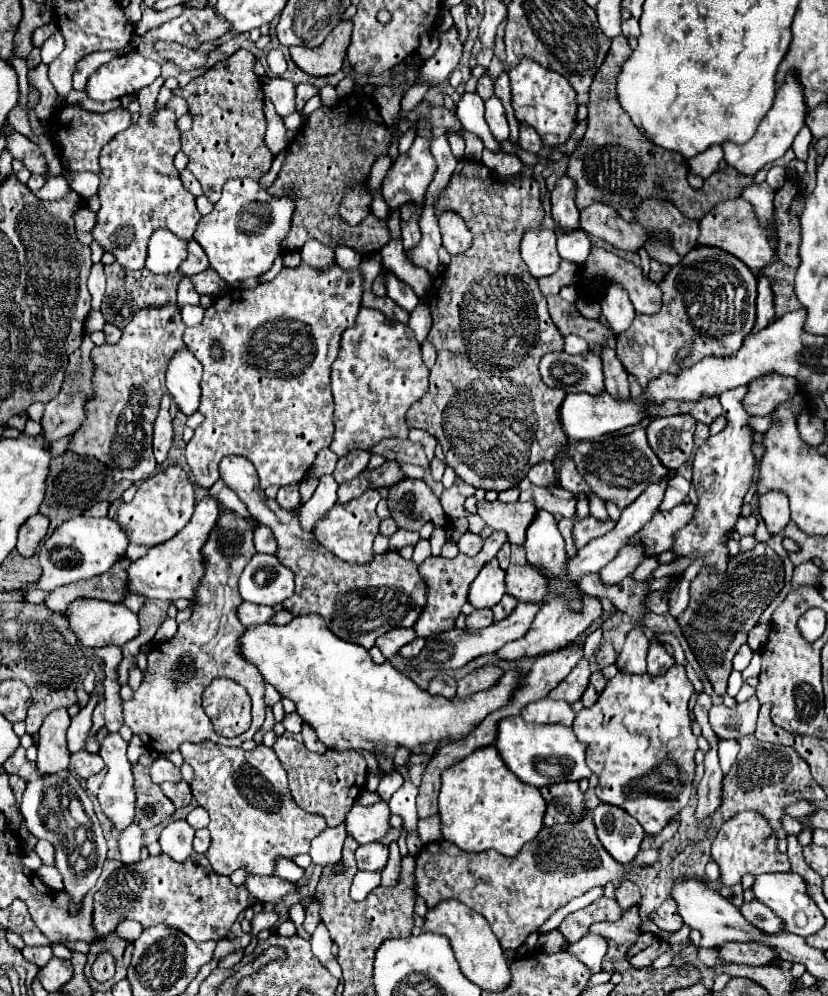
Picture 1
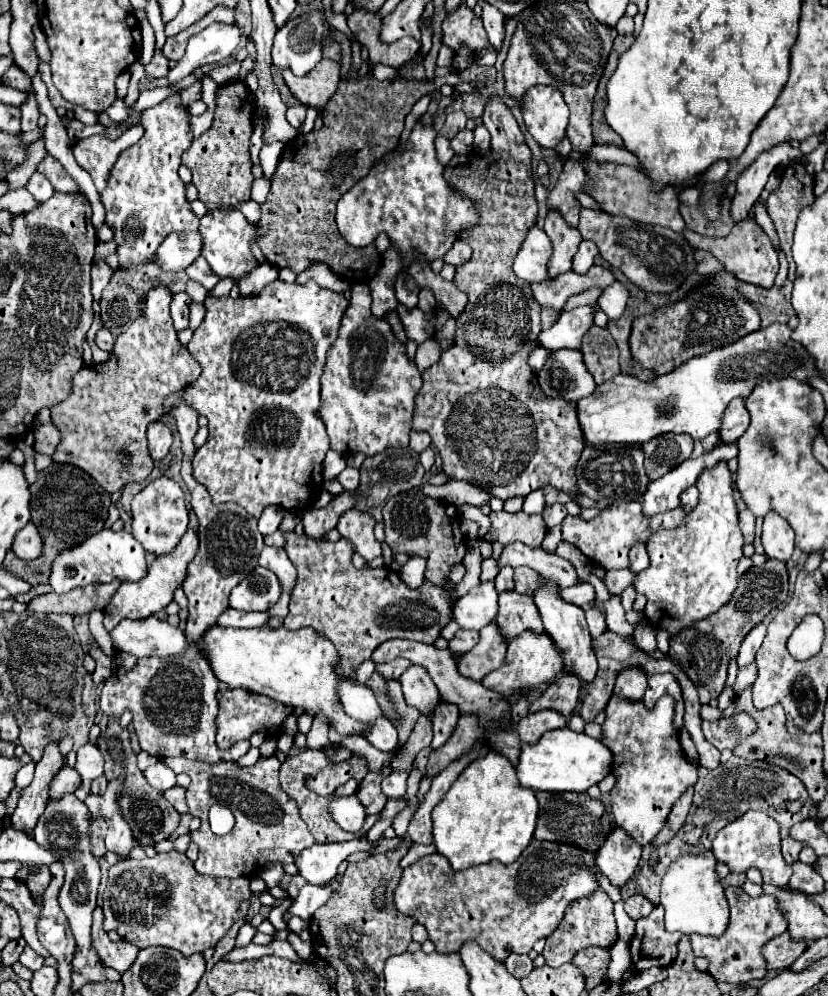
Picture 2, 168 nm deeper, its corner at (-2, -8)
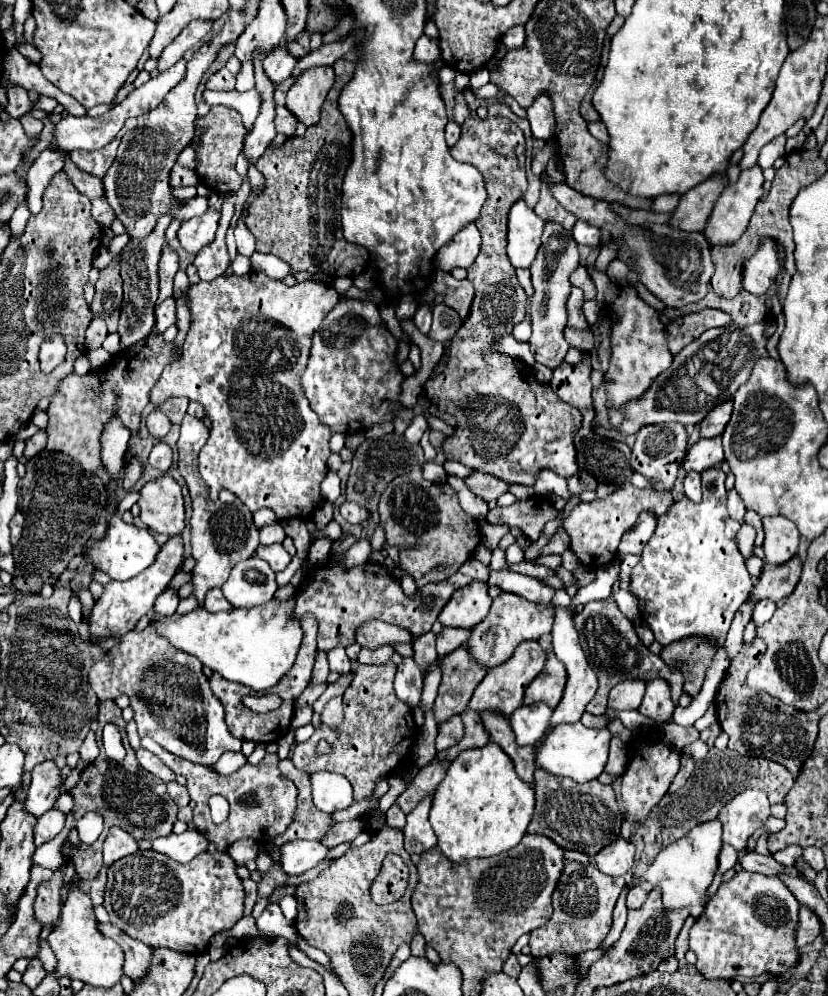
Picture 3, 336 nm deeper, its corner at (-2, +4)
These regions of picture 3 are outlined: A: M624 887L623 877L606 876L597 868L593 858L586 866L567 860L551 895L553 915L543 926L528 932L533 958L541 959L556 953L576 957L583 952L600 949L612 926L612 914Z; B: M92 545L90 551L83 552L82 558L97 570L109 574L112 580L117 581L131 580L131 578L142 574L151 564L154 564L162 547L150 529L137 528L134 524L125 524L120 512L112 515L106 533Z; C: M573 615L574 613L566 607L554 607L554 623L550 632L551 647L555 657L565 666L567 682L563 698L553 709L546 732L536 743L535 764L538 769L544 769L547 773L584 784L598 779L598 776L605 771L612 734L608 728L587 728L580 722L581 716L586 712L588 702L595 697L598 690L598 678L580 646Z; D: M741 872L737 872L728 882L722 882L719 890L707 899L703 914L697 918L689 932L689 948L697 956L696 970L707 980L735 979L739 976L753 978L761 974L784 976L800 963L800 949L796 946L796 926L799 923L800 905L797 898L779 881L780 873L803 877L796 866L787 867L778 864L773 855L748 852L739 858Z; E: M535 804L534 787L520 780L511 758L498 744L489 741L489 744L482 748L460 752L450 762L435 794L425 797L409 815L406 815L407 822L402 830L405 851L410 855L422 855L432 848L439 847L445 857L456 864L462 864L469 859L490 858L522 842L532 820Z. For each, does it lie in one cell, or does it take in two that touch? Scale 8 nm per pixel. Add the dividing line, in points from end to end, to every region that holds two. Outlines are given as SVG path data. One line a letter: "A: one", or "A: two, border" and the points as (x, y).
A: one
B: one
C: two, border (579, 721), (568, 724), (560, 723), (554, 726), (547, 733), (542, 743), (536, 745)
D: two, border (743, 870), (760, 873), (777, 877)
E: two, border (432, 797), (427, 819), (435, 835), (436, 846)

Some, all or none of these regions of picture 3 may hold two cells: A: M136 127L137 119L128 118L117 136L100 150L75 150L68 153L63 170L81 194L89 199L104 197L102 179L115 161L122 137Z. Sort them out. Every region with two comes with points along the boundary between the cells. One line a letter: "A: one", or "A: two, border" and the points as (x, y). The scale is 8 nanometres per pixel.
A: two, border (69, 156), (74, 165), (80, 170), (101, 179)

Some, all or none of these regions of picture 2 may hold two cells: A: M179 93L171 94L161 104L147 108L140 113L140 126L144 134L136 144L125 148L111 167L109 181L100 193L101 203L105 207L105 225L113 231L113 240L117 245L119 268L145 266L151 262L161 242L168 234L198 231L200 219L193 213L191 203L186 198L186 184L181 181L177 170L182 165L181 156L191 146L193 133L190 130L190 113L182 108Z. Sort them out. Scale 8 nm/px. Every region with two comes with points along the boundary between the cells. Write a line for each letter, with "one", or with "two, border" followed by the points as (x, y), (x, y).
A: one

